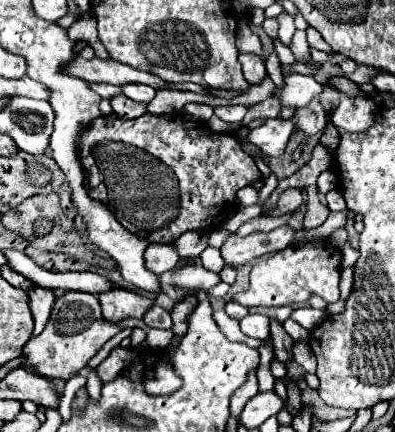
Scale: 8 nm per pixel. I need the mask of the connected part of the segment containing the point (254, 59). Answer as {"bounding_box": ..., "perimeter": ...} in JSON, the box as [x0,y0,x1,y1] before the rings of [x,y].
{"bounding_box":[238,53,266,83],"perimeter":[[[240,53],[238,61],[242,65],[244,77],[248,83],[260,83],[266,77],[266,67],[264,67],[264,59],[254,55],[254,53]]]}

